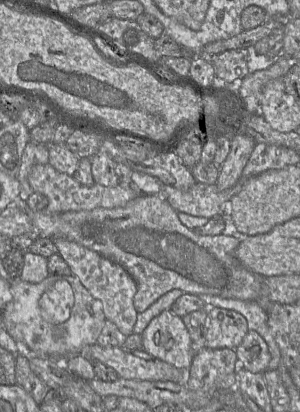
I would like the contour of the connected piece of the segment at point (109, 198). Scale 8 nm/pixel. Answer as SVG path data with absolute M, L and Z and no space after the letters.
M49 163L32 168L29 174L29 184L33 192L47 197L48 205L45 211L49 213L92 210L99 207L116 208L142 195L133 182L128 187L123 187L119 183L115 187L105 187L97 183L92 186L81 185L73 176L55 170Z

